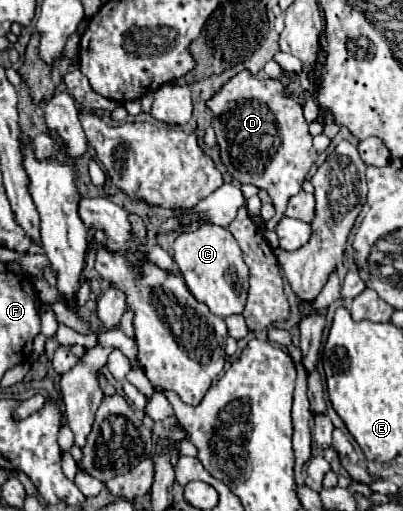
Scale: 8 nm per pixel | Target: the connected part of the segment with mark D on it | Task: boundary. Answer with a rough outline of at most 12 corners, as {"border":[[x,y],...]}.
{"border":[[248,70],[208,100],[228,174],[276,230],[318,158],[284,80]]}

